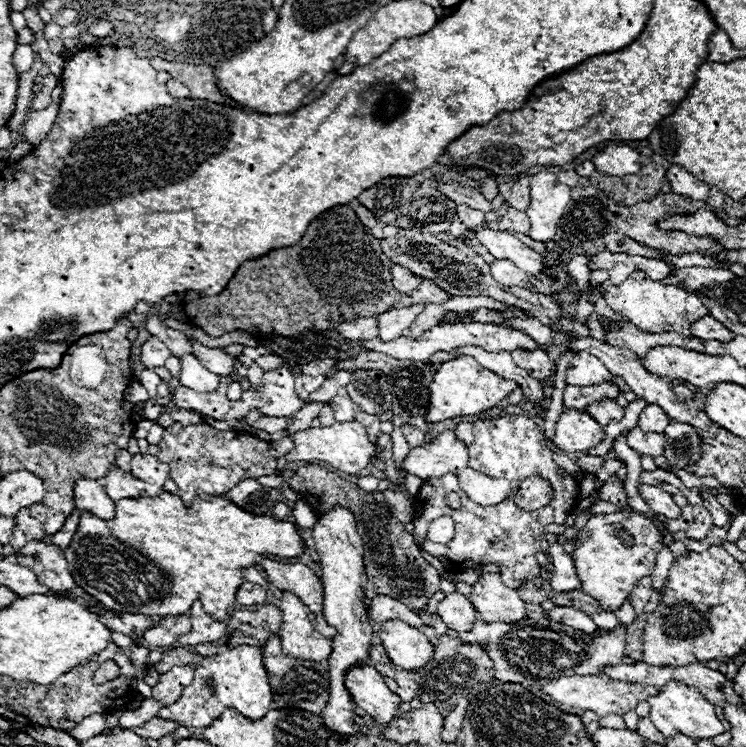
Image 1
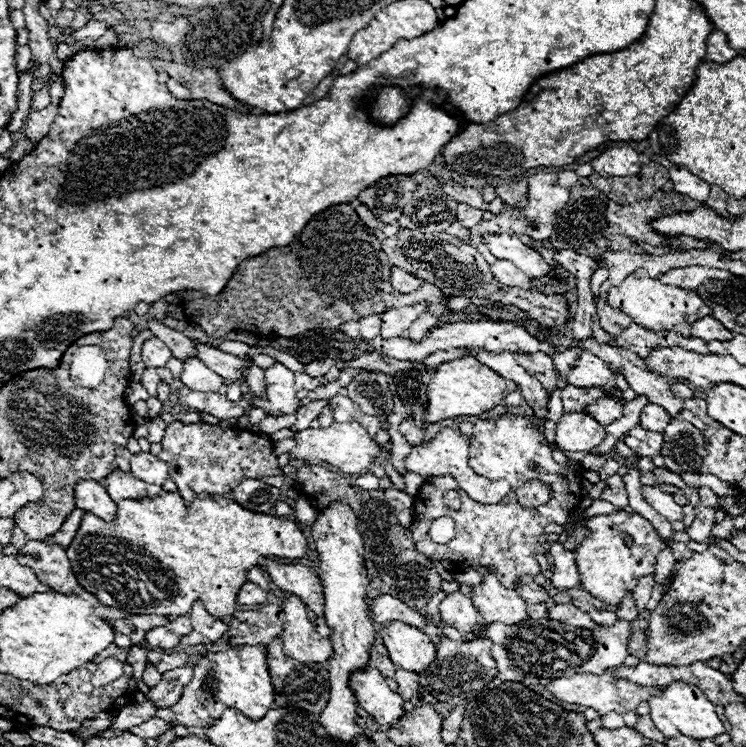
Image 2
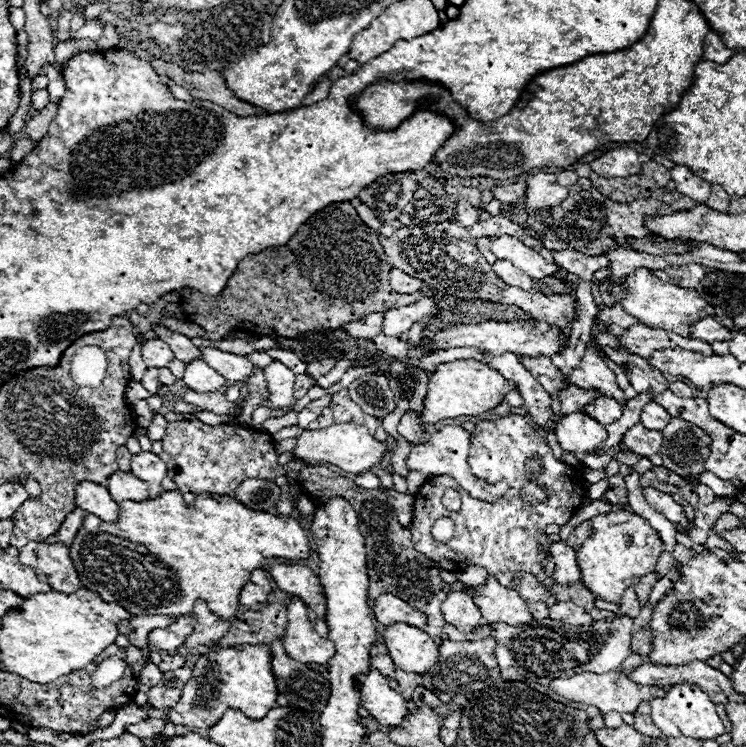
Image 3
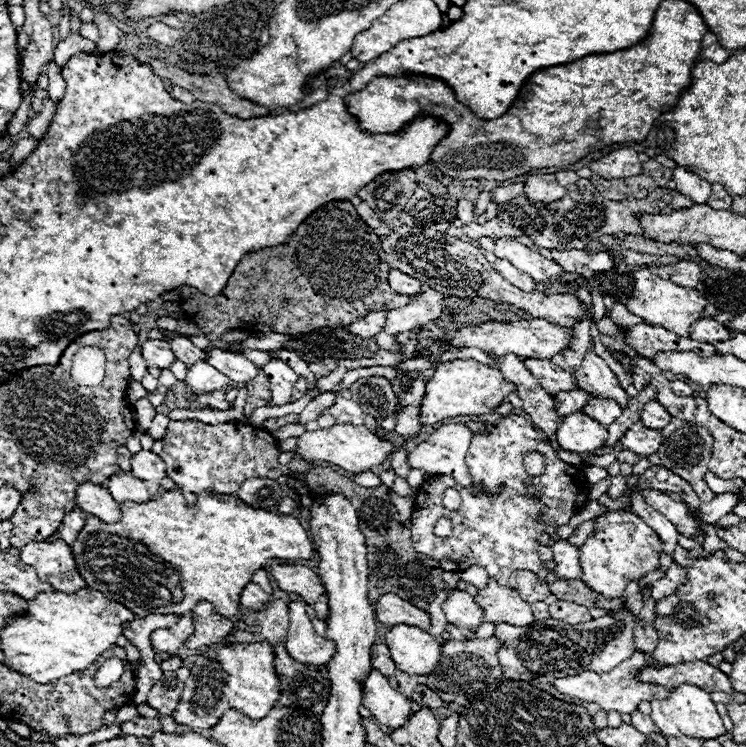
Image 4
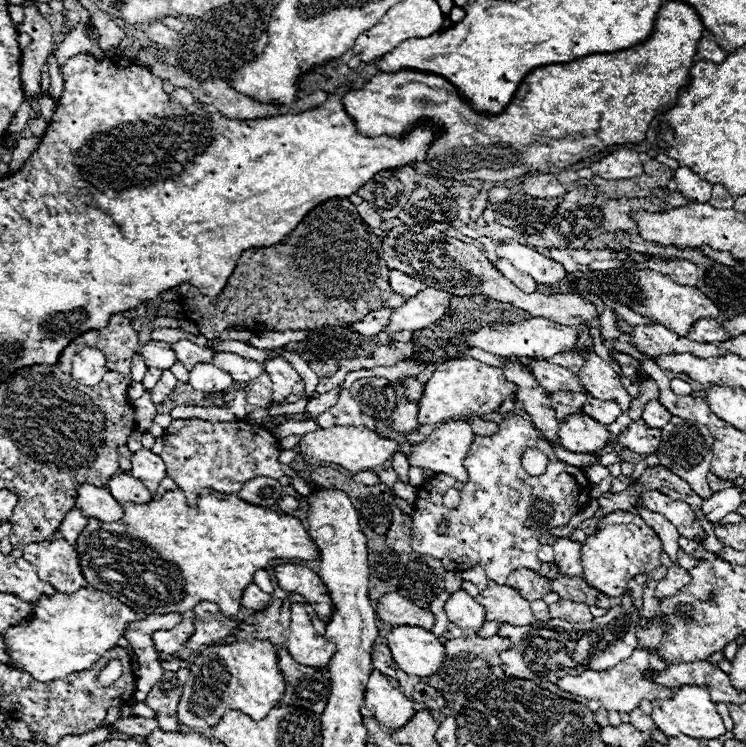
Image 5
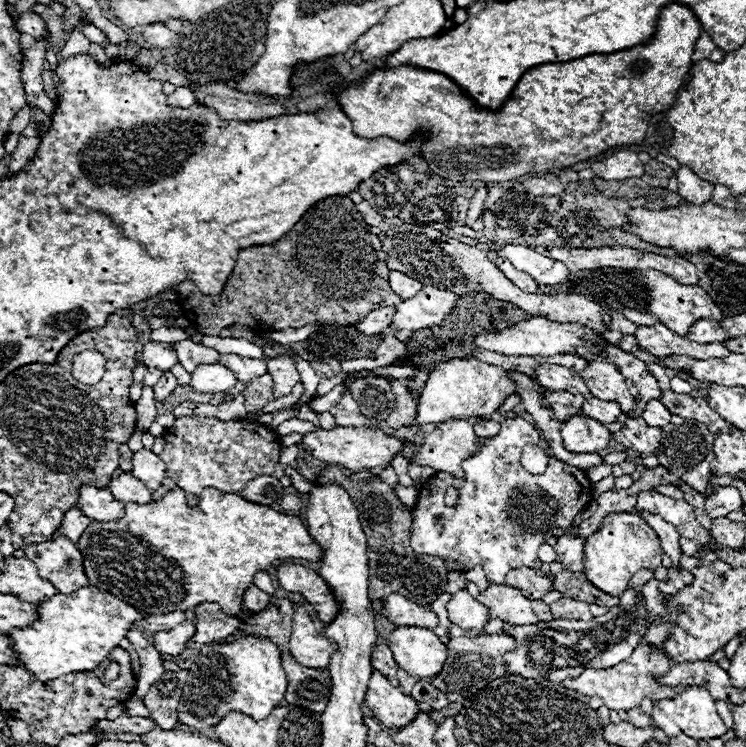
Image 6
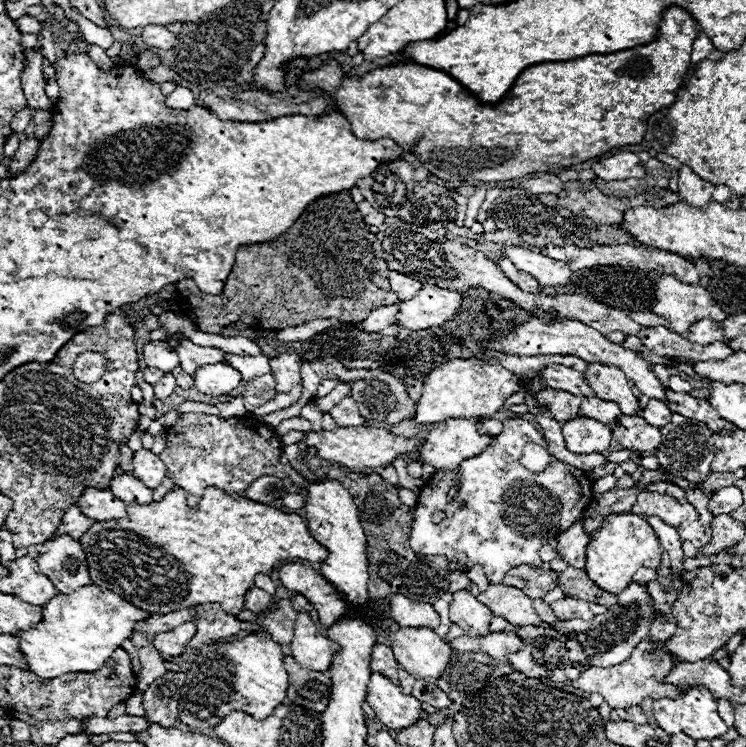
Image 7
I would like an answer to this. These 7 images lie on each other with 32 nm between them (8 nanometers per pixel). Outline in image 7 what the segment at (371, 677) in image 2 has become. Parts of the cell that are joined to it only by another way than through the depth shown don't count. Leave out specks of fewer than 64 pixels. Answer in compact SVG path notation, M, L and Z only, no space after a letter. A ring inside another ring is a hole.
M374 672L368 682L366 702L376 712L376 718L394 730L412 726L412 722L416 722L424 714L420 700L416 700L412 694L402 694L400 686L392 684L378 672Z

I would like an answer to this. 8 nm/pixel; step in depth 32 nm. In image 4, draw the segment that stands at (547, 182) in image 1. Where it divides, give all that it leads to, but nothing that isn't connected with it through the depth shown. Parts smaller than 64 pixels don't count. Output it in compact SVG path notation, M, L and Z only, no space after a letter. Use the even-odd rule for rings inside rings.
M530 174L524 180L524 194L530 202L556 202L566 196L566 188L558 184L554 174Z

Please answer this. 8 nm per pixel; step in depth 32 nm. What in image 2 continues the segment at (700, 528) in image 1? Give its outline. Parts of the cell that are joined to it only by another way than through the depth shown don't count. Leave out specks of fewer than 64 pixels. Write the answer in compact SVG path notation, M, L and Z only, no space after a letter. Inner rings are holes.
M694 508L696 510L696 520L692 522L692 526L686 530L686 534L690 536L690 540L694 542L706 542L710 536L710 530L714 526L714 510L716 508Z

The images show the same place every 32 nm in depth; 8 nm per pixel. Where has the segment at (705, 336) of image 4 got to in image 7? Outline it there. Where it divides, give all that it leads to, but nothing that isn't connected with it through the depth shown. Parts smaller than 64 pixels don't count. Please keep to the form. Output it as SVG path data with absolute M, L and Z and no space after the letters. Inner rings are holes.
M700 320L696 324L692 324L686 332L686 338L690 342L696 342L696 344L712 344L712 342L726 342L724 338L724 330L720 328L720 322L716 320Z

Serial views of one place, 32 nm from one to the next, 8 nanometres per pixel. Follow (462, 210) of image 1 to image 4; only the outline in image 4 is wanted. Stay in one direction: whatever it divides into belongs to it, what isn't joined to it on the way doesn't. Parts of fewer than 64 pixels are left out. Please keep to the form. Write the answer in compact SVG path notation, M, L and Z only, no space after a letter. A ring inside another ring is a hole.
M460 198L456 208L458 208L458 220L460 220L460 222L464 222L464 224L470 224L470 222L472 222L472 210L474 210L472 202L470 202L470 200Z

